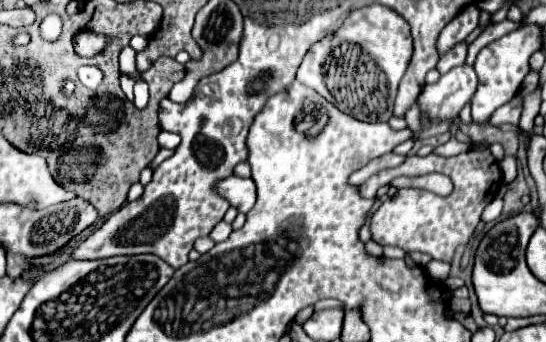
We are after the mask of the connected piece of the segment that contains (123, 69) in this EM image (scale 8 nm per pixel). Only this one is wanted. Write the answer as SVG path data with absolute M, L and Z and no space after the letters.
M124 47L120 51L120 73L134 81L142 81L142 73L136 69L136 51L132 47Z

